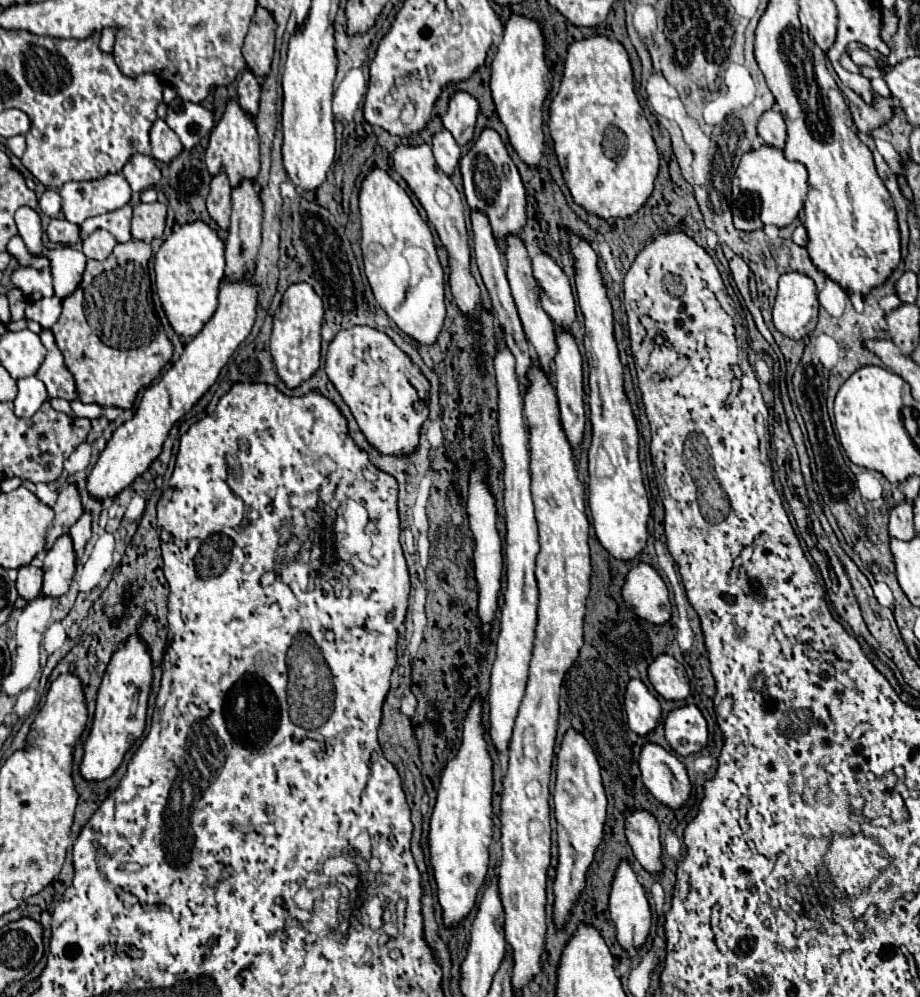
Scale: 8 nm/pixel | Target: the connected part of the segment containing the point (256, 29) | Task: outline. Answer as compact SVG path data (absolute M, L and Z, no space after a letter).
M258 6L250 24L250 32L244 42L244 58L248 68L256 76L266 76L270 72L270 62L274 54L274 32L276 32L274 16Z

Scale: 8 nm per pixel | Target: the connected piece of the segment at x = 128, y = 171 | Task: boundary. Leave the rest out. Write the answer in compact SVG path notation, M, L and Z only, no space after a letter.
M134 154L122 168L122 174L124 178L128 180L130 188L140 194L142 190L146 188L152 188L160 182L160 170L158 166L154 164L154 160L150 156L144 156L144 154Z

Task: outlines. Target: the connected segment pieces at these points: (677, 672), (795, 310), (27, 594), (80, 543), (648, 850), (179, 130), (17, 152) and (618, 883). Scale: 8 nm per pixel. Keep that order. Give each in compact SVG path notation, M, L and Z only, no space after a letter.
M660 654L652 660L652 666L648 666L648 680L666 700L686 700L690 694L686 670L670 654Z
M786 272L778 280L778 296L774 302L774 326L788 338L800 340L806 334L810 334L816 328L818 322L818 298L816 298L816 286L812 278L800 272Z
M26 564L22 568L18 568L18 580L16 580L16 590L24 600L32 600L36 596L40 596L42 590L42 570Z
M84 512L78 518L78 522L70 530L70 536L72 536L72 542L74 542L74 550L82 552L84 546L86 546L86 542L92 536L92 516L90 516L90 512Z
M624 810L626 838L634 850L636 860L648 872L662 870L662 846L656 818L646 810Z
M174 98L168 104L166 124L178 134L182 146L190 150L204 136L210 134L214 120L212 120L212 112L206 110L204 106L194 102L184 102L182 98Z
M12 136L12 138L8 138L6 146L8 146L8 150L10 150L16 158L22 158L22 154L24 154L24 150L26 150L24 136Z
M620 860L614 880L612 880L612 890L610 890L610 916L612 922L616 924L616 936L622 948L630 950L630 948L638 948L644 944L648 932L650 932L650 906L648 906L648 898L646 898L646 890L642 888L642 884L638 882L632 866L628 860Z

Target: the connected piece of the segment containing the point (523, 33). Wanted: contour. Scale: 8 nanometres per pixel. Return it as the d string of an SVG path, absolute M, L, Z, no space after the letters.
M512 14L504 24L502 42L496 48L492 60L490 90L496 104L498 116L504 122L510 142L518 156L528 164L536 166L542 160L544 134L542 134L542 106L552 88L552 74L544 58L544 34L540 24L522 14Z

